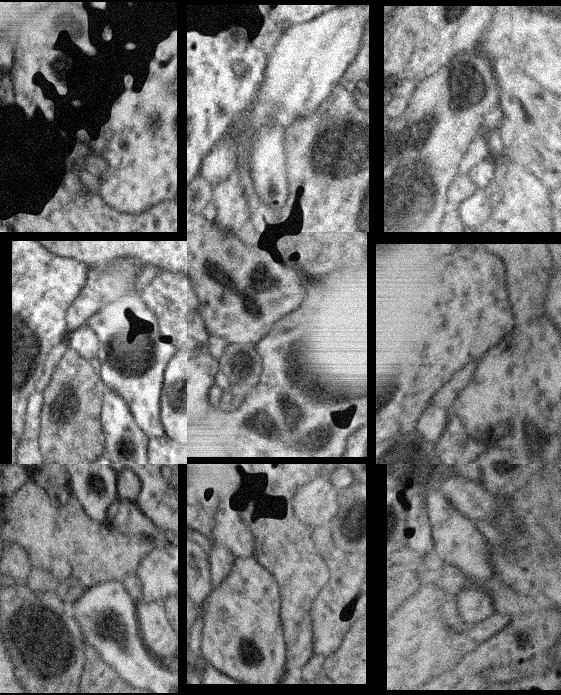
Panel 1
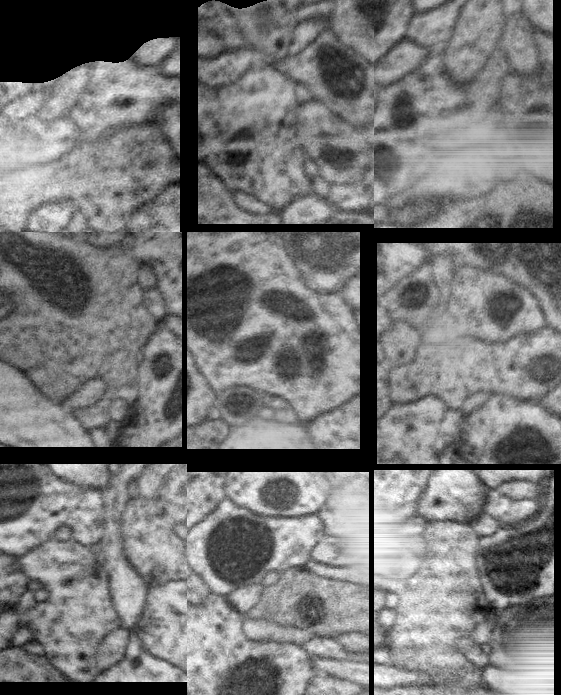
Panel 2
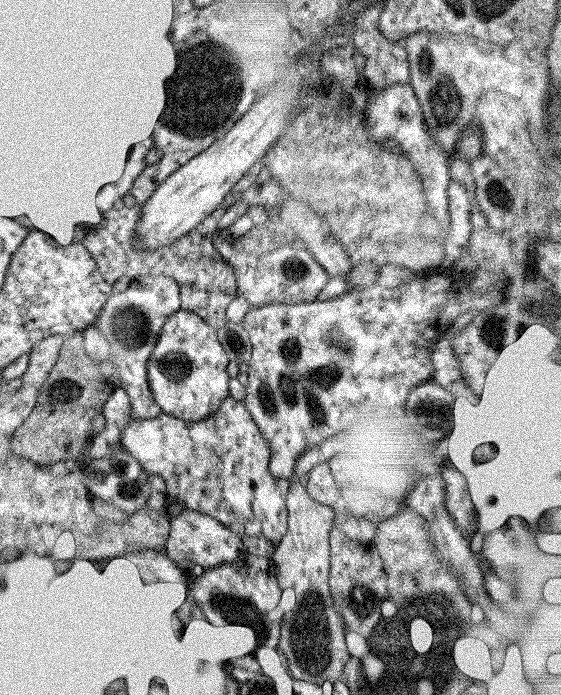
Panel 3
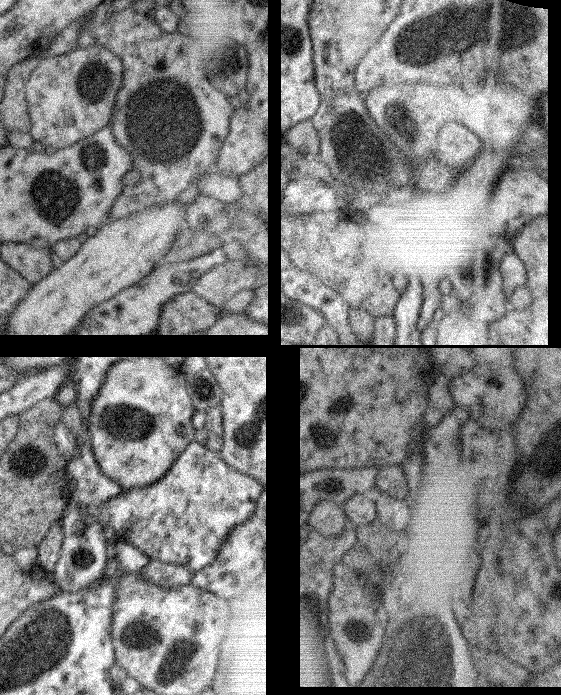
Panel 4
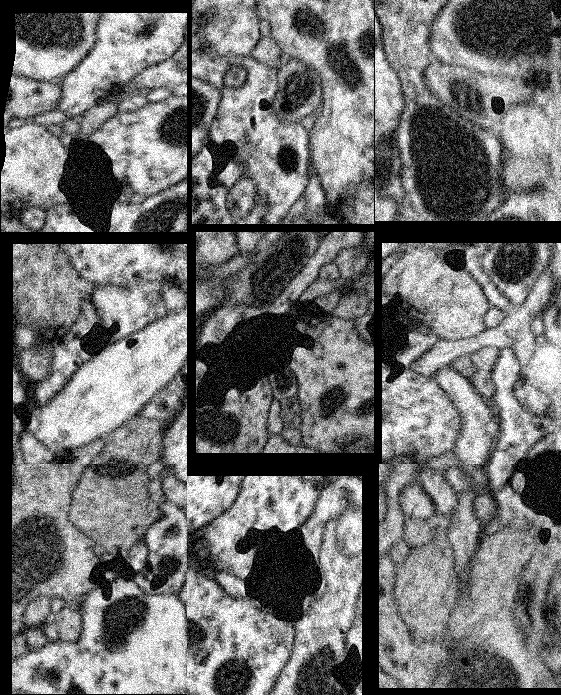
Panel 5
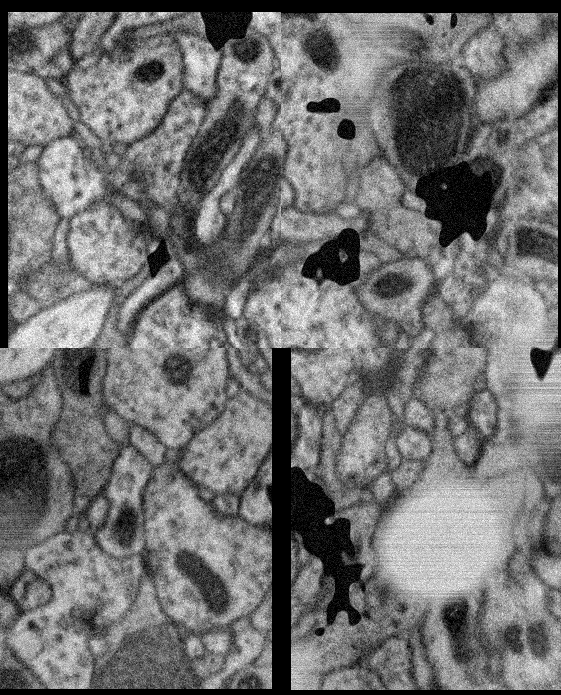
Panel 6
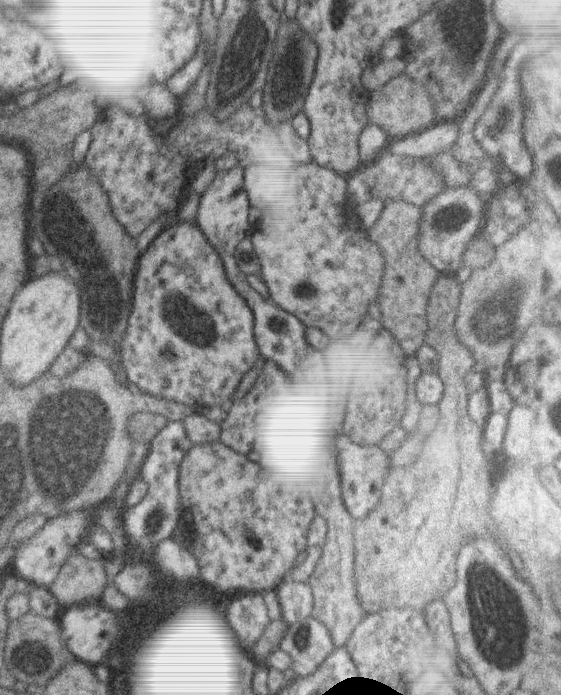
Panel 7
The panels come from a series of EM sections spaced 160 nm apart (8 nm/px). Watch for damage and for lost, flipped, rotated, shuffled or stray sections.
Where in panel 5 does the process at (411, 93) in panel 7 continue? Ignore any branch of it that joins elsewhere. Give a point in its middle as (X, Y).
(440, 295)

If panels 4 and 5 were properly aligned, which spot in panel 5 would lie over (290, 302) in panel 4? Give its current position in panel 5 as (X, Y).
(361, 313)

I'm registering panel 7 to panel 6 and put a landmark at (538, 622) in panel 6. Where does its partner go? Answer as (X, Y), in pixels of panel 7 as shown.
(553, 573)

